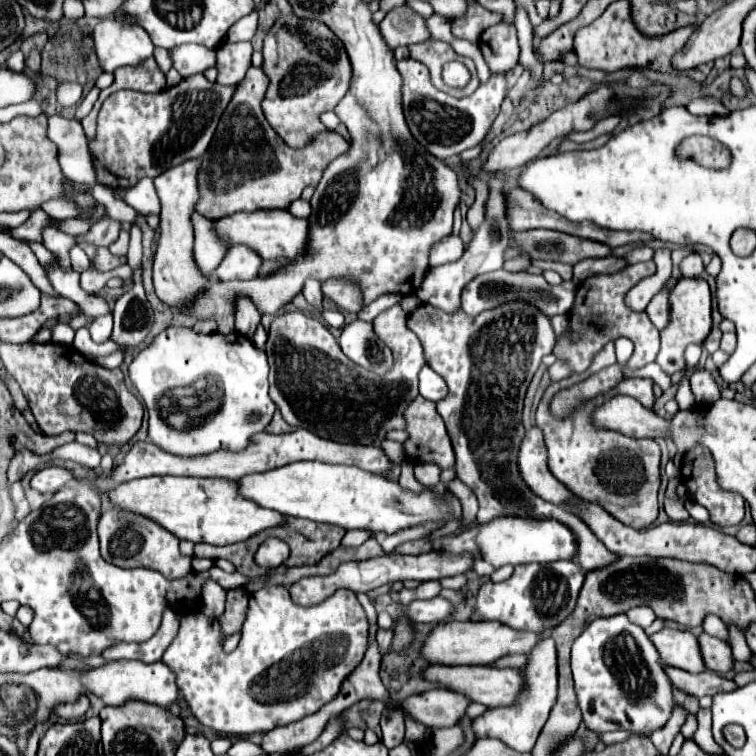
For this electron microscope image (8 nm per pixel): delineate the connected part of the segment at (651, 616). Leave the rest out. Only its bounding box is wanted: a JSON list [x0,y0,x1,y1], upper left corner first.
[627,607,655,627]

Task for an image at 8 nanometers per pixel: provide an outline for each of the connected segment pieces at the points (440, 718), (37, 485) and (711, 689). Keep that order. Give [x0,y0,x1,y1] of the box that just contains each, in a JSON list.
[[401,687,467,727],[31,465,73,493],[665,667,737,697]]

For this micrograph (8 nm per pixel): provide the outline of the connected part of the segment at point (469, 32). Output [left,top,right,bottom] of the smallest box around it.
[451,1,503,43]

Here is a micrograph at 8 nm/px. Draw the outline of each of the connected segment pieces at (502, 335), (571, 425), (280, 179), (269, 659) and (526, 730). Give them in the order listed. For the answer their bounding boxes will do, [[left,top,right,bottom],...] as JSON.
[[407,301,619,571],[537,383,661,529],[195,67,349,219],[165,585,369,735],[473,637,557,753]]

